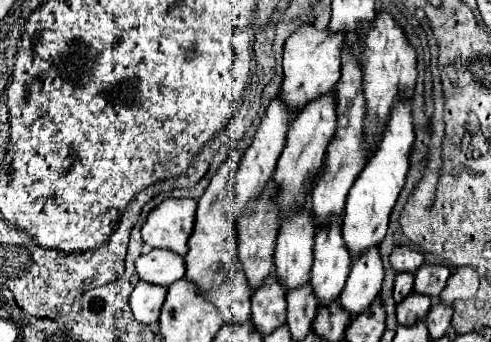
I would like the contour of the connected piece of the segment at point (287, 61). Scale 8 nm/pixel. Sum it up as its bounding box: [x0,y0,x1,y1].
[279,26,343,118]

